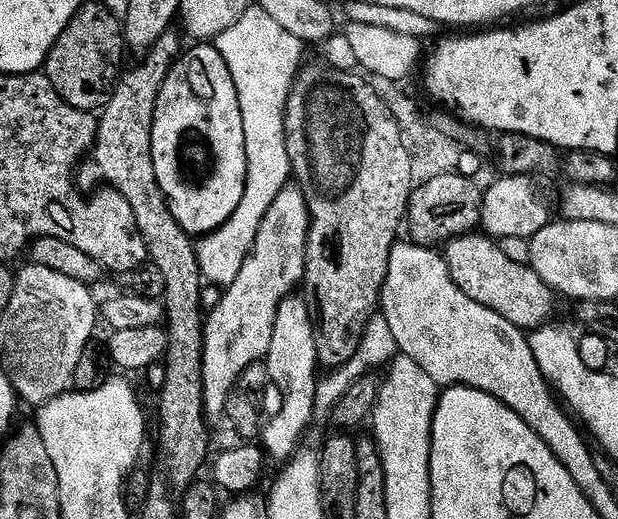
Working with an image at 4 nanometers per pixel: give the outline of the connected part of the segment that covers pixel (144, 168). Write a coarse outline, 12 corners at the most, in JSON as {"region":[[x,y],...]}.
{"region":[[165,32],[124,70],[77,168],[137,217],[165,273],[159,459],[171,487],[200,478],[203,287],[151,156],[155,102],[181,54]]}

